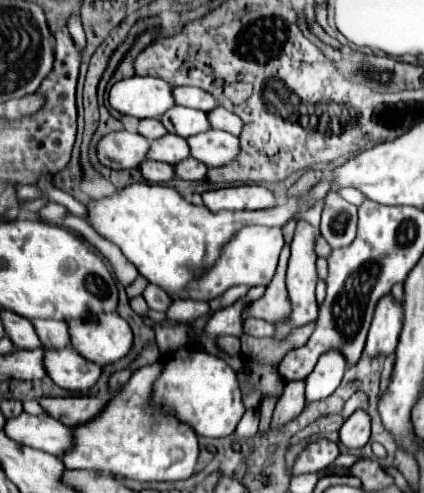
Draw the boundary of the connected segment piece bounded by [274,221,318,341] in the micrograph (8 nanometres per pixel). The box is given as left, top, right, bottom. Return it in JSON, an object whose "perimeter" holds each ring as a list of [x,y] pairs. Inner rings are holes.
{"perimeter":[[[298,221],[298,227],[296,227],[296,235],[294,235],[294,241],[290,245],[292,253],[290,253],[290,261],[288,261],[288,271],[286,271],[286,289],[288,289],[288,299],[290,299],[290,305],[292,305],[292,311],[290,315],[284,319],[284,321],[278,321],[274,323],[274,339],[276,341],[284,341],[288,339],[288,335],[298,329],[298,327],[304,327],[308,323],[312,323],[318,315],[318,303],[316,303],[316,297],[314,297],[314,289],[316,289],[316,253],[314,253],[314,237],[316,237],[316,227],[312,227],[308,221]]]}

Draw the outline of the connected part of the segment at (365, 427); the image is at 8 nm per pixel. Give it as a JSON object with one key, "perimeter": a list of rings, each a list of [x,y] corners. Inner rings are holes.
{"perimeter":[[[366,411],[350,415],[340,429],[340,443],[348,449],[362,449],[370,439],[370,417]]]}

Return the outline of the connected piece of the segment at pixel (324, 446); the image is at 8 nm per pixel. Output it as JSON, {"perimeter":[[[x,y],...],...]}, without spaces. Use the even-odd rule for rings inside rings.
{"perimeter":[[[320,439],[316,443],[310,443],[300,457],[296,459],[296,465],[292,469],[292,475],[300,475],[300,473],[316,473],[326,469],[328,465],[332,465],[336,461],[336,457],[340,455],[338,445],[326,439]]]}

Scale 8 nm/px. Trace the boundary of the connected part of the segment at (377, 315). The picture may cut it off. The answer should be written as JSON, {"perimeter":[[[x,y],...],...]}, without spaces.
{"perimeter":[[[386,295],[378,301],[378,307],[374,311],[364,353],[368,357],[390,355],[396,349],[400,329],[402,329],[402,305],[394,303],[394,299]]]}

